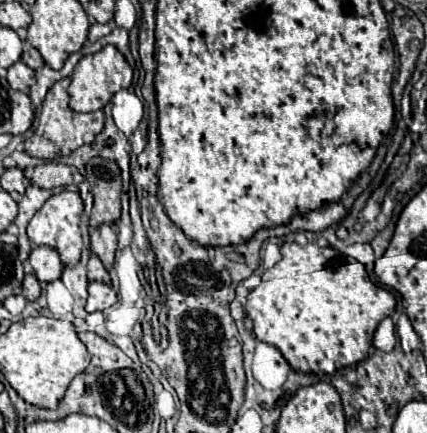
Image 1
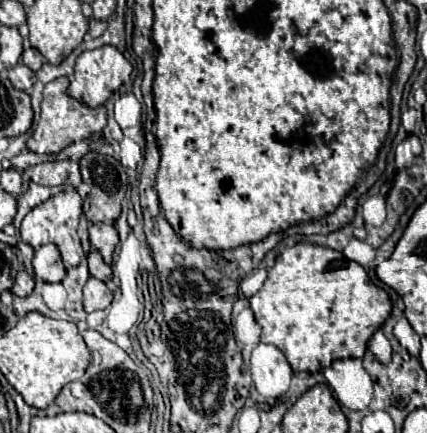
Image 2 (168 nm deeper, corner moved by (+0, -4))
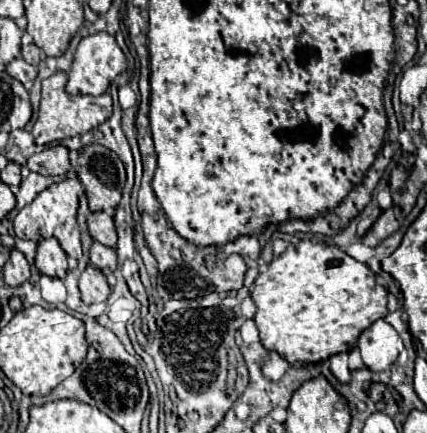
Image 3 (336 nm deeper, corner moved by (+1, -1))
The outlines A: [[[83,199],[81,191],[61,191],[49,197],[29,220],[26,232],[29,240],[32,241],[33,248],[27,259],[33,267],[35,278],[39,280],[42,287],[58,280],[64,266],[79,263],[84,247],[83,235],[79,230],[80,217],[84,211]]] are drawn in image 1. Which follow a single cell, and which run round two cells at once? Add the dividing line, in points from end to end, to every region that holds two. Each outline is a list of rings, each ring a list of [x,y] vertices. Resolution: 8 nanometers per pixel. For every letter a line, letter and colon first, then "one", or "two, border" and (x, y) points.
A: two, border (33, 246), (47, 244), (58, 254), (60, 261), (64, 265)

